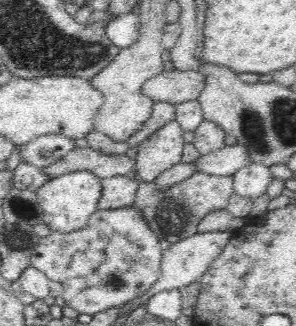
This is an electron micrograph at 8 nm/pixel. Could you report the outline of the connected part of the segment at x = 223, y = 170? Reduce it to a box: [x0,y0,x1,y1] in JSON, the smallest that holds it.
[194,144,250,176]

